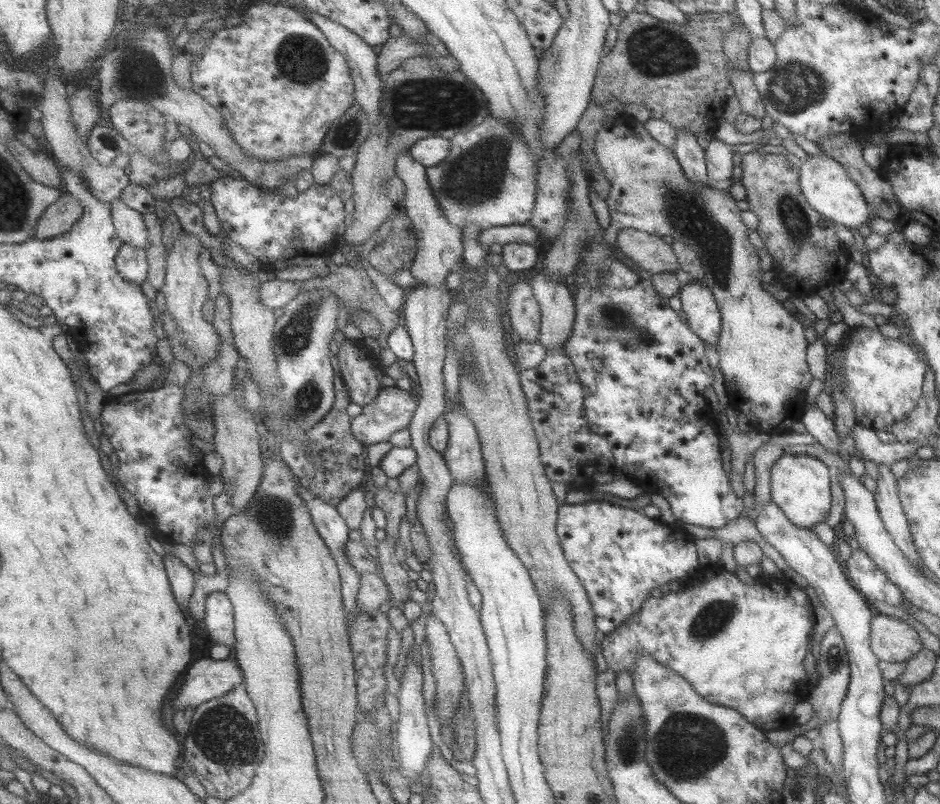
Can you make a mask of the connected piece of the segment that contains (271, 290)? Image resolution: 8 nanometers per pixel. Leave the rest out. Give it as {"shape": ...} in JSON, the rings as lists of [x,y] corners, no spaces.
{"shape":[[[264,279],[261,287],[261,303],[273,310],[284,309],[303,292],[303,281]]]}

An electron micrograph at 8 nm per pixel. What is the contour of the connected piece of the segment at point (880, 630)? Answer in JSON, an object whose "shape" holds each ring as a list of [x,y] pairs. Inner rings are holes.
{"shape":[[[874,613],[870,620],[869,644],[871,652],[887,662],[905,661],[923,648],[917,632],[904,622],[904,618],[896,619],[881,613]]]}

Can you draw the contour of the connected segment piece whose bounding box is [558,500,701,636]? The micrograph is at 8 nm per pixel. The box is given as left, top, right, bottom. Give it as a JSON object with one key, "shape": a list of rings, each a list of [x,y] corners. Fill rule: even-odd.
{"shape":[[[592,500],[584,504],[562,504],[558,517],[558,534],[566,558],[592,603],[596,630],[600,635],[608,636],[613,630],[619,629],[633,613],[639,612],[640,604],[650,596],[652,588],[665,588],[669,581],[681,582],[701,566],[693,538],[687,532],[678,529],[676,525],[667,526],[658,520],[647,518],[641,511],[608,503]]]}

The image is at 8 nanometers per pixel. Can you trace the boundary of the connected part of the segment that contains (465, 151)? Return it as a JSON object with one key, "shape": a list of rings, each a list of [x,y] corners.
{"shape":[[[489,116],[485,119],[480,125],[474,126],[473,130],[469,132],[462,133],[458,132],[455,137],[451,139],[451,154],[447,156],[439,166],[443,168],[445,174],[442,178],[429,178],[429,182],[433,182],[433,194],[436,195],[438,202],[441,205],[441,208],[444,210],[444,213],[447,214],[449,222],[452,222],[453,226],[465,228],[467,224],[475,224],[481,229],[488,229],[489,227],[496,226],[509,226],[509,225],[522,225],[525,222],[532,220],[532,212],[535,208],[537,202],[537,185],[536,185],[536,174],[539,174],[539,162],[541,162],[541,155],[535,155],[533,153],[532,146],[529,146],[526,140],[522,137],[522,134],[506,120],[498,118],[498,116]]]}

